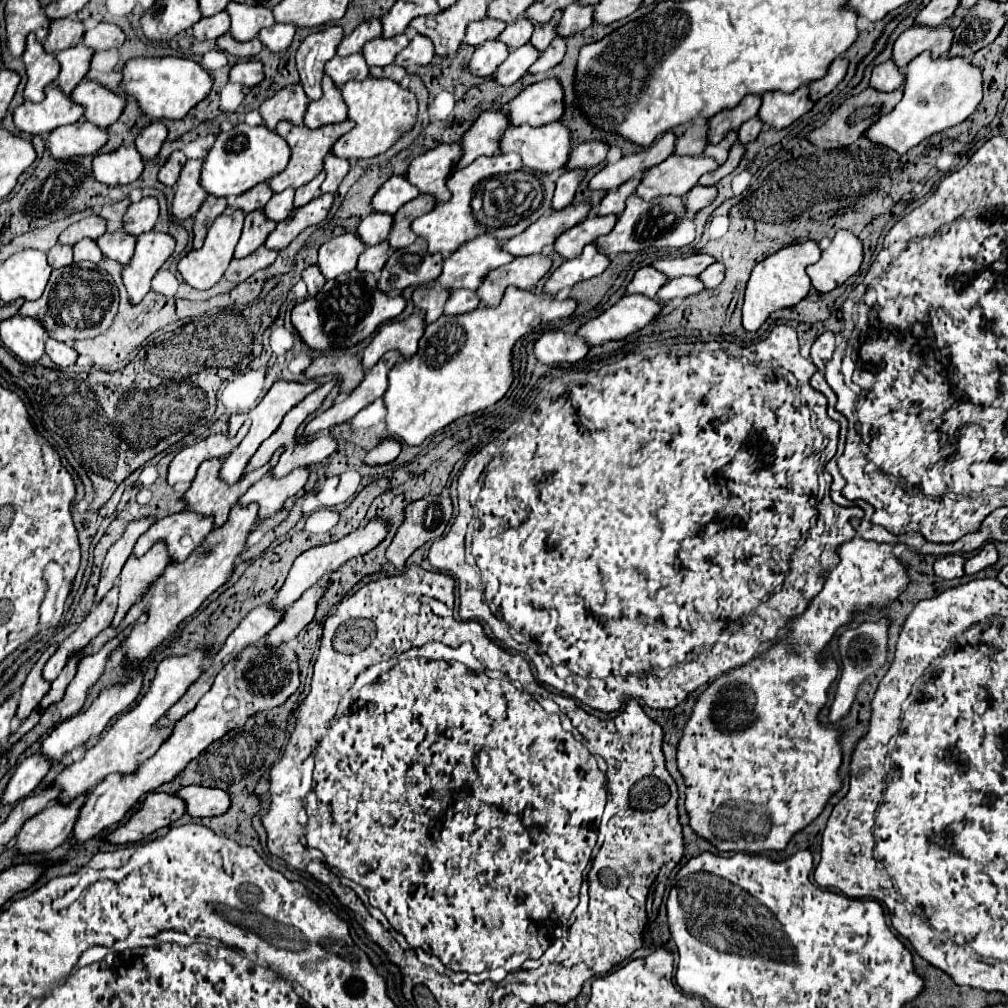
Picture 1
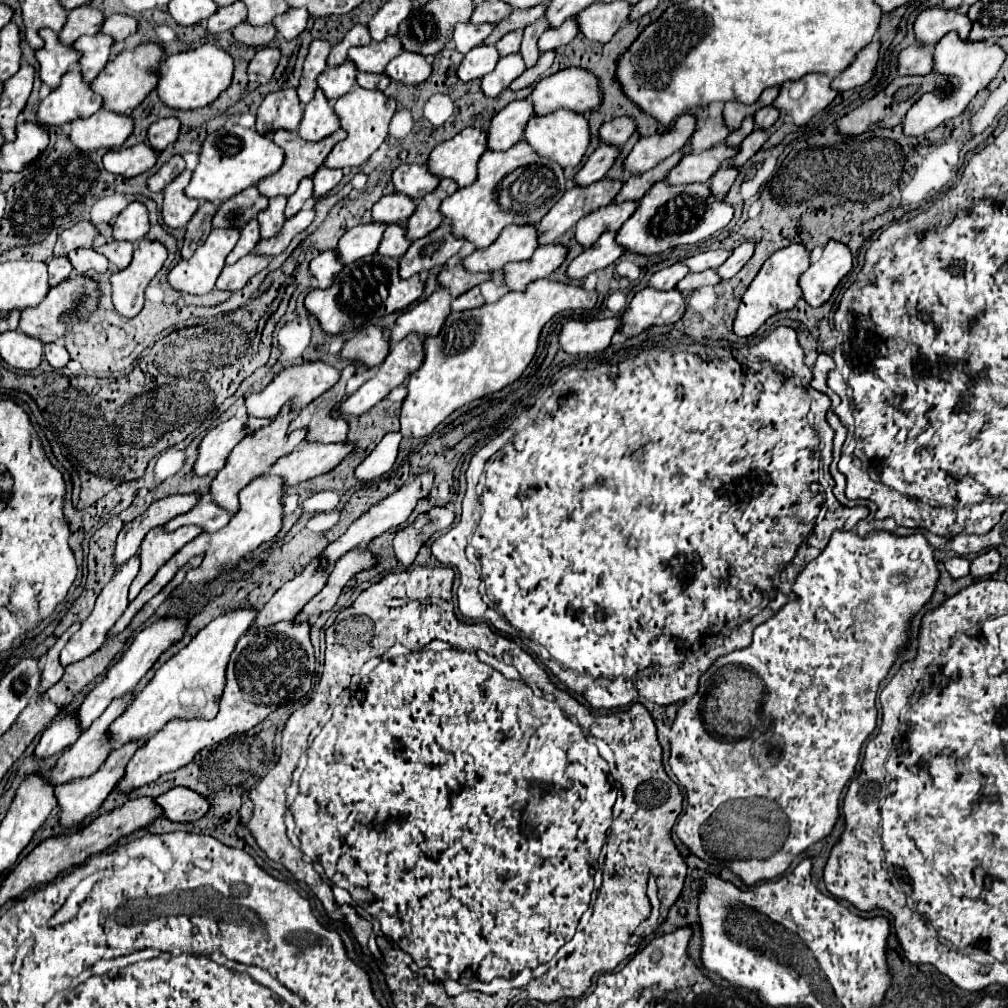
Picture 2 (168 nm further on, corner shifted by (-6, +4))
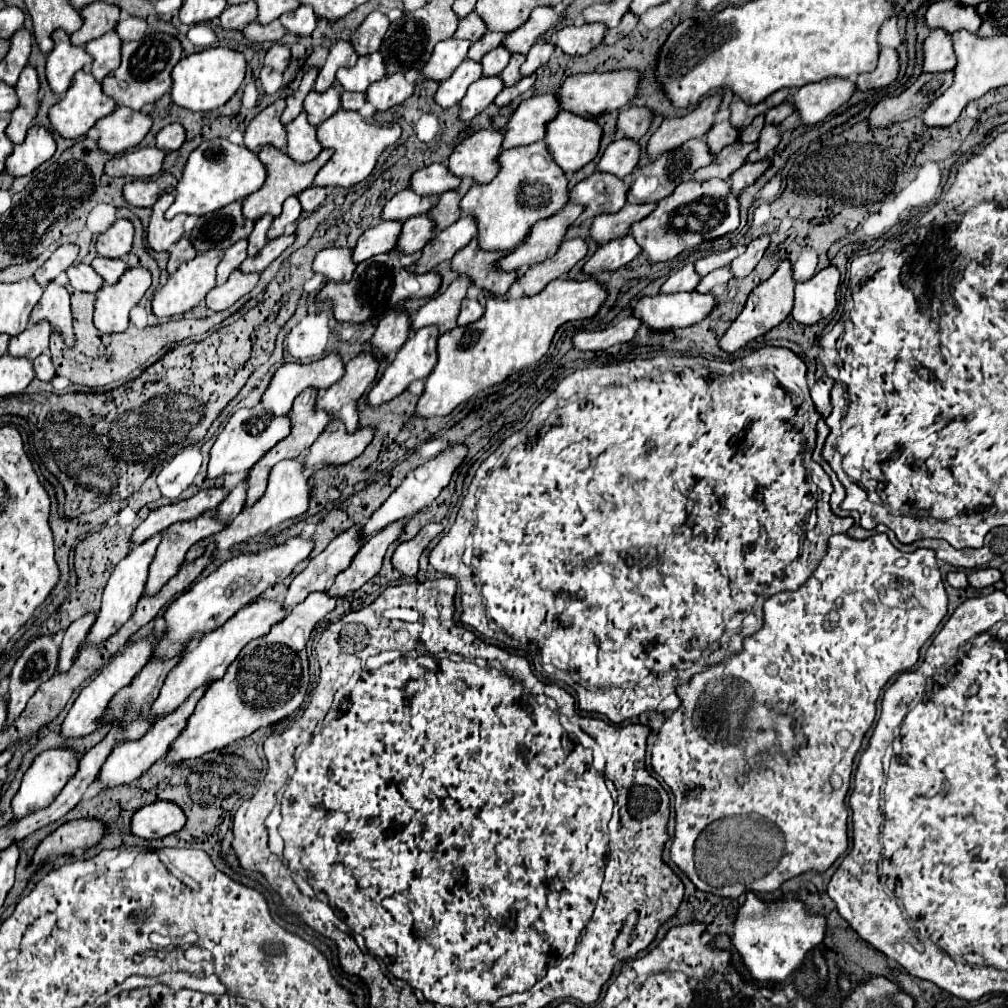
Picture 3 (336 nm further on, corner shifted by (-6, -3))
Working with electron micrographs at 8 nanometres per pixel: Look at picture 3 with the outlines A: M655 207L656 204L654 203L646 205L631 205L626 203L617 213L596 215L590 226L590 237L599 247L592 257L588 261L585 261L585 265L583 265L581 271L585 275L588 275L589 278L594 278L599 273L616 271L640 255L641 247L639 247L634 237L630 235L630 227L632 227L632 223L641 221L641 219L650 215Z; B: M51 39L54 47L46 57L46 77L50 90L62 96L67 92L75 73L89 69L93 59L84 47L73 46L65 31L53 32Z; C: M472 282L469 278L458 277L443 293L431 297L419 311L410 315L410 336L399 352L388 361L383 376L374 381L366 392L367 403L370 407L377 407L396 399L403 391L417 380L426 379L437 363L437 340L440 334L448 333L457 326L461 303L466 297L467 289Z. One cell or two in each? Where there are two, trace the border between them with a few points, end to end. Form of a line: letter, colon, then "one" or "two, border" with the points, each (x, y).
A: two, border (629, 234), (612, 238), (599, 245)
B: one
C: two, border (411, 333), (423, 326), (434, 325), (439, 334)

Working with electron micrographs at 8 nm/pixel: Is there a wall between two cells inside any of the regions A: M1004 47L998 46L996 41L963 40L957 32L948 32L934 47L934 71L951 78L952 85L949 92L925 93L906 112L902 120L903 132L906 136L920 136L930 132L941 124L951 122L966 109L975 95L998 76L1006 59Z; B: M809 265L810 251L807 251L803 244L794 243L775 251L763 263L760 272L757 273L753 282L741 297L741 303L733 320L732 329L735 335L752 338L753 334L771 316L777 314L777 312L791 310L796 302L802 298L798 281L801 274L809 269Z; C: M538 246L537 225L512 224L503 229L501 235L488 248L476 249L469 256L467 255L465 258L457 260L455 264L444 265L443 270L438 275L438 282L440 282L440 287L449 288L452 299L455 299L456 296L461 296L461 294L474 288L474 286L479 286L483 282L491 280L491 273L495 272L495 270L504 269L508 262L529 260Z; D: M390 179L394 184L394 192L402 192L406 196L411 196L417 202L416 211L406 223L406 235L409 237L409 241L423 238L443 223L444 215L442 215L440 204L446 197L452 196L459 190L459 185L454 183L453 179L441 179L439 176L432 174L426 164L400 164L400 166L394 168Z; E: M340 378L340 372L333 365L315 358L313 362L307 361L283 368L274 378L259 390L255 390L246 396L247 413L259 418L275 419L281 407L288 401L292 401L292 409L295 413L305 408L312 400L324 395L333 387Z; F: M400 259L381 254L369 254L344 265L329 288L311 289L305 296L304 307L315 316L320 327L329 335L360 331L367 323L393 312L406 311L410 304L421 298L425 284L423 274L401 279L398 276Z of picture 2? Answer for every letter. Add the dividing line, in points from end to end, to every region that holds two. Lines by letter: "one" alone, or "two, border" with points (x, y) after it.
A: one
B: one
C: two, border (462, 259), (461, 263), (469, 271), (490, 273)
D: two, border (441, 179), (435, 189), (429, 191), (416, 201)
E: one
F: one

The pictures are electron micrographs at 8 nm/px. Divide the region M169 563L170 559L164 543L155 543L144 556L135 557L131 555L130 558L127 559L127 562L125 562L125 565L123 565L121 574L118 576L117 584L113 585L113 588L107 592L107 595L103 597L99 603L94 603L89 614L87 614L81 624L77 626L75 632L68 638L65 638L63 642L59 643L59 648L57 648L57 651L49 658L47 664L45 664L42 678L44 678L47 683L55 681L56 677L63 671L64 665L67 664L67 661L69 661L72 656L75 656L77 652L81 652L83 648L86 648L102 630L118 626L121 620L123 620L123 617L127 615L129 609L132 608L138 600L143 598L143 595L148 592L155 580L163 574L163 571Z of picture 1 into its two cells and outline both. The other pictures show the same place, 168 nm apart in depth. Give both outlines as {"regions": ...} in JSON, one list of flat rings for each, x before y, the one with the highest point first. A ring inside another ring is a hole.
{"regions":[[[155,543,144,556,127,559,118,576,118,607,110,627,121,623,132,606,143,598,170,563,164,543]],[[113,585,113,588,99,603,94,603,89,614,77,626,75,632,59,643,59,648,49,658,43,669,42,678,47,683,55,681,72,656,86,648,102,630,110,628,118,607,118,593,118,585]]]}

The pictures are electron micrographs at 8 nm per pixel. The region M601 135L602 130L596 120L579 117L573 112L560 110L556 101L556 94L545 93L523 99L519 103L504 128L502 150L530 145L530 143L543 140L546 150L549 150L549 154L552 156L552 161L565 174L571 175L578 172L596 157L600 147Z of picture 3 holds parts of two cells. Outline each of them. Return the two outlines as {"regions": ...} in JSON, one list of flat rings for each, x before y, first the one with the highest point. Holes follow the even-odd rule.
{"regions":[[[545,93,523,99,504,128,502,150,541,141,545,124,559,113,556,94]],[[560,110,555,119,545,124,543,141,546,150,552,156,552,161,557,164,565,174,571,175,578,172,584,165,591,162,598,154,601,142,602,130,596,120,579,117,573,112]]]}

